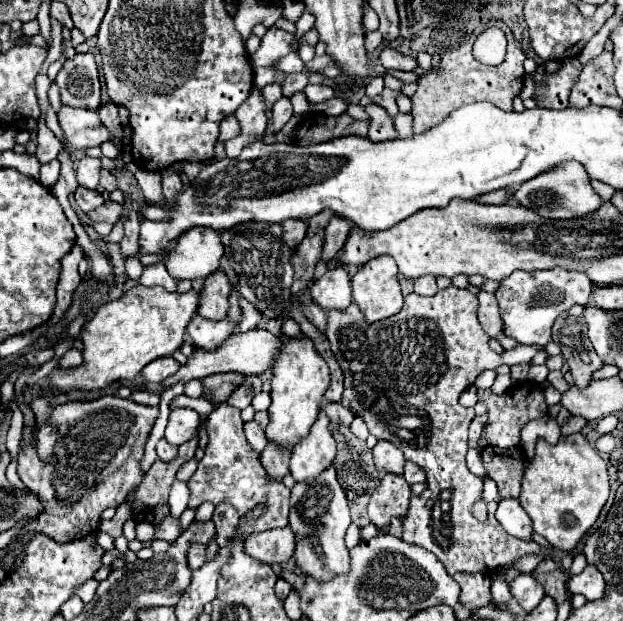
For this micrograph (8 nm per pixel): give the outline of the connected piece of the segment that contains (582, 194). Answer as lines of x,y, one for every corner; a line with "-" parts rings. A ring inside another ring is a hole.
564,162
560,168
552,168
550,172
542,172
536,180
524,182
516,192
514,200
524,206
532,208
536,214
544,218
576,218
588,212
594,212
600,206
600,196
590,186
590,176
578,162

